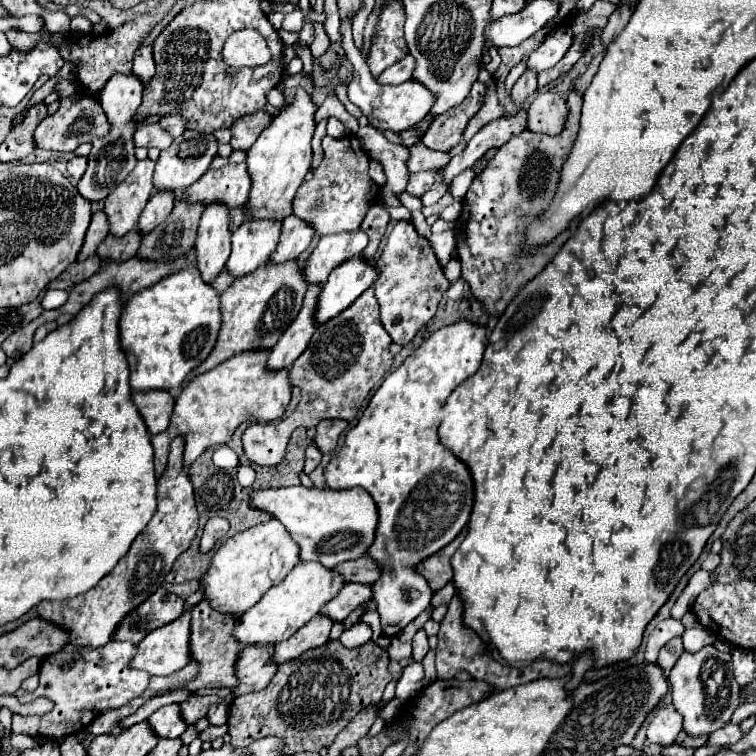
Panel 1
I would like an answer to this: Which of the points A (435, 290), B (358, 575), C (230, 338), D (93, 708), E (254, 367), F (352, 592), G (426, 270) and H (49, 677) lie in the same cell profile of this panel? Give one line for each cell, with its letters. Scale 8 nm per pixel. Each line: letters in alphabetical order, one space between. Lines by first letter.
A G
B
C
D H
E
F

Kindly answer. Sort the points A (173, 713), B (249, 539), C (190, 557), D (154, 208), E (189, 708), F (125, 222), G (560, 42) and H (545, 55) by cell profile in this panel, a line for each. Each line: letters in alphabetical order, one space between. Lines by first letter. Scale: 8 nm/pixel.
A
B
C
D
E
F
G H

